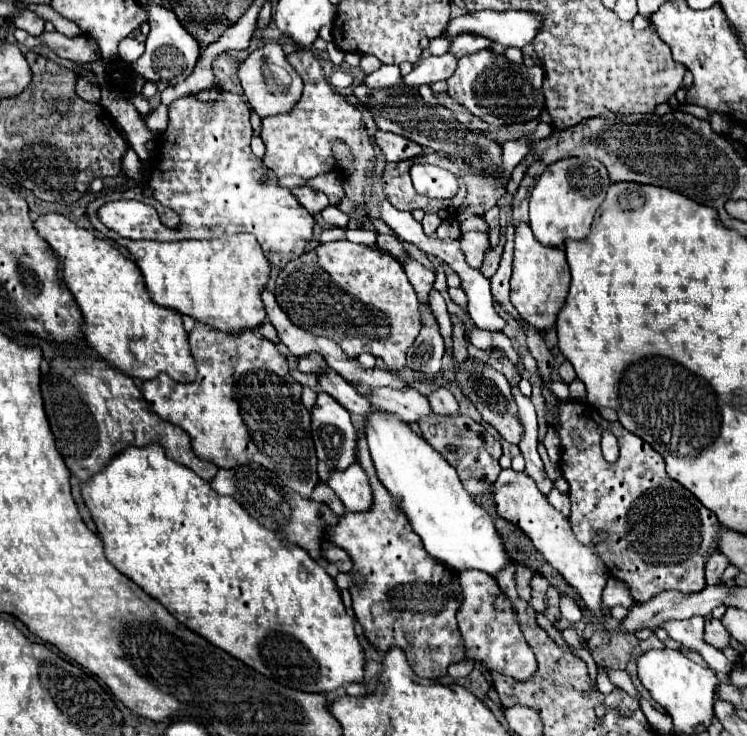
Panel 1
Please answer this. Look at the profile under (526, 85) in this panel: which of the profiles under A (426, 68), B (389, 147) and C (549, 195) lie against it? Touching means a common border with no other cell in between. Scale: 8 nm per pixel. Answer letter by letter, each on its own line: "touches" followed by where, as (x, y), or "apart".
A: touches (454, 71)
B: apart
C: apart

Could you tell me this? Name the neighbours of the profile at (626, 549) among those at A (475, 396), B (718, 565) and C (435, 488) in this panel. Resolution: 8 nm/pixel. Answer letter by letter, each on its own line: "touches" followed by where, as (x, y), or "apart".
A: apart
B: touches (704, 566)
C: apart

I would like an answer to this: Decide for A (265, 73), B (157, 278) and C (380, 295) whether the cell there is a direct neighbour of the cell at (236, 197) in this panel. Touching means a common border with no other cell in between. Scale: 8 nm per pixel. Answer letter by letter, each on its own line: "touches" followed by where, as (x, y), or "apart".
A: touches (247, 102)
B: touches (215, 238)
C: touches (293, 259)

